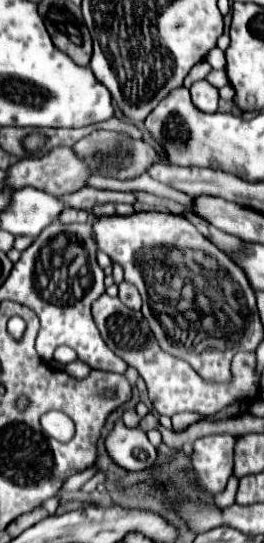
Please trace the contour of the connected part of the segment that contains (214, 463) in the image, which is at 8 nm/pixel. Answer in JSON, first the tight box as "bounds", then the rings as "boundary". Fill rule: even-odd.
{"bounds":[191,434,237,496],"boundary":[[[215,434],[195,442],[195,454],[191,458],[195,486],[215,496],[227,484],[233,474],[233,444],[237,436]]]}

